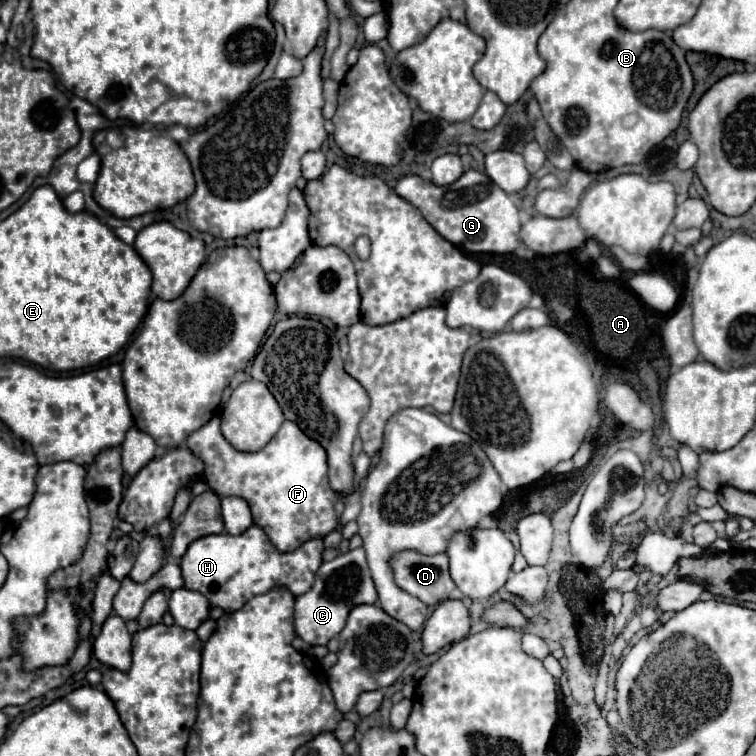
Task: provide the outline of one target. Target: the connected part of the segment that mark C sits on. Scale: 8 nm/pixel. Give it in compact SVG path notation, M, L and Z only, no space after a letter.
M363 548L349 550L345 554L339 554L331 562L323 562L321 568L317 570L313 588L309 592L297 596L295 632L309 646L327 646L327 642L345 628L345 618L349 616L349 610L353 606L375 604L377 600L379 600L377 590L375 590L371 574L369 574Z

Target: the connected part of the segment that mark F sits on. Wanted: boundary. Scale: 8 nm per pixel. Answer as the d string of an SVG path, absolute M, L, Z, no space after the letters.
M213 416L201 430L193 432L187 438L187 446L193 450L195 456L199 456L205 462L205 482L211 486L211 490L219 498L239 496L247 500L253 514L253 522L265 530L265 534L279 552L291 552L303 542L315 536L323 538L325 534L337 528L337 518L333 510L337 496L329 488L327 480L327 454L315 440L307 438L295 422L285 420L279 432L271 438L271 442L265 448L257 452L239 452L223 438L219 430L219 416Z

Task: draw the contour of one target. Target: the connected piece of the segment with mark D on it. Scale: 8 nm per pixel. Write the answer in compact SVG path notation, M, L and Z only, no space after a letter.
M405 550L399 552L391 564L397 586L423 600L427 606L435 606L447 600L455 590L455 582L449 574L447 554L425 556L413 550Z

